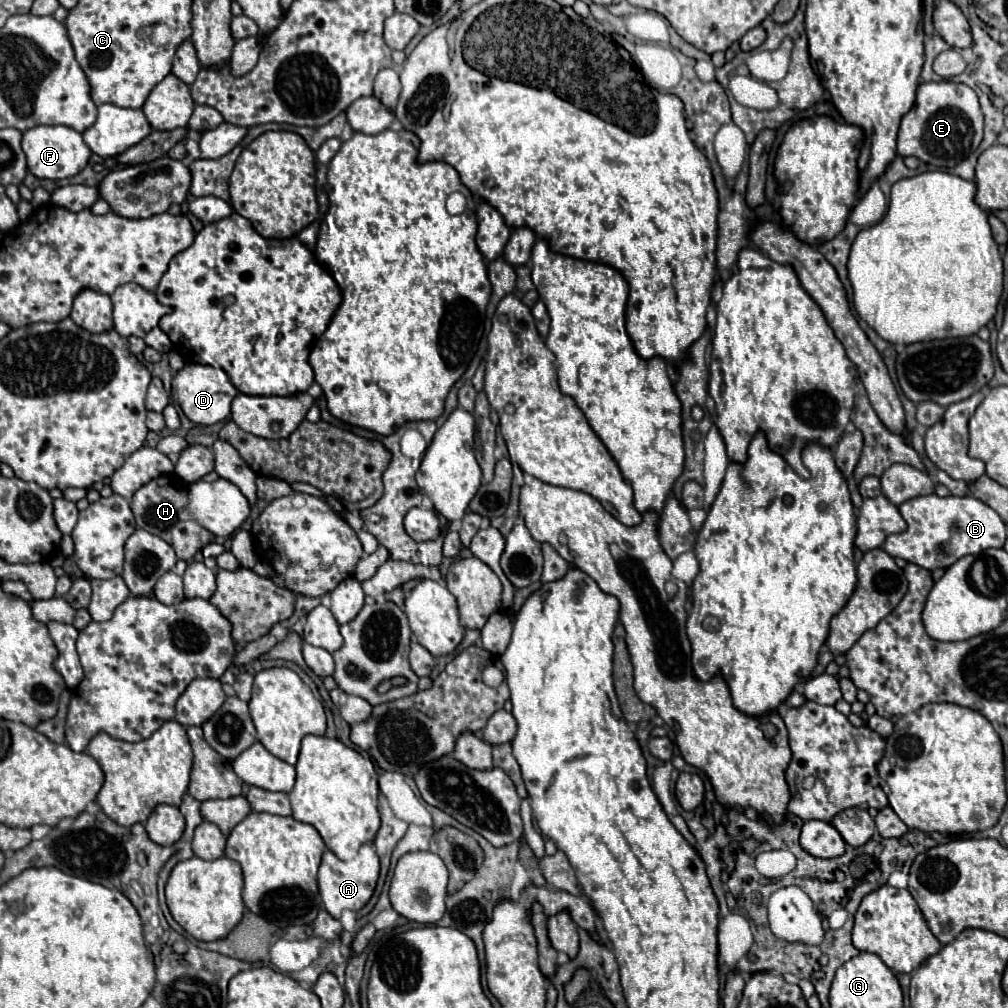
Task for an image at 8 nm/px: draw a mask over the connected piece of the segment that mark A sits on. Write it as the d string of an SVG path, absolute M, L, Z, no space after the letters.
M365 844L359 850L359 854L349 862L339 860L331 850L325 850L321 866L319 866L319 894L321 894L325 910L333 918L341 918L343 910L353 910L353 912L361 910L373 896L377 878L379 878L379 858L377 858L373 846Z

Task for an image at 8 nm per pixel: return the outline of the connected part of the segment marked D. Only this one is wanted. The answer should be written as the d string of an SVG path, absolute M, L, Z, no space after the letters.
M187 364L181 368L171 382L171 400L179 402L185 416L197 424L215 424L225 420L231 414L231 400L237 396L237 388L231 384L229 376L221 368L205 366L205 364Z

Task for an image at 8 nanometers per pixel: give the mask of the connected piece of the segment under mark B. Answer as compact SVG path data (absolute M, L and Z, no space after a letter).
M917 496L903 502L899 512L907 522L907 530L889 534L883 550L893 558L903 558L925 570L949 568L967 554L981 554L987 548L1003 548L1005 544L1007 534L1001 516L985 502L971 496Z

